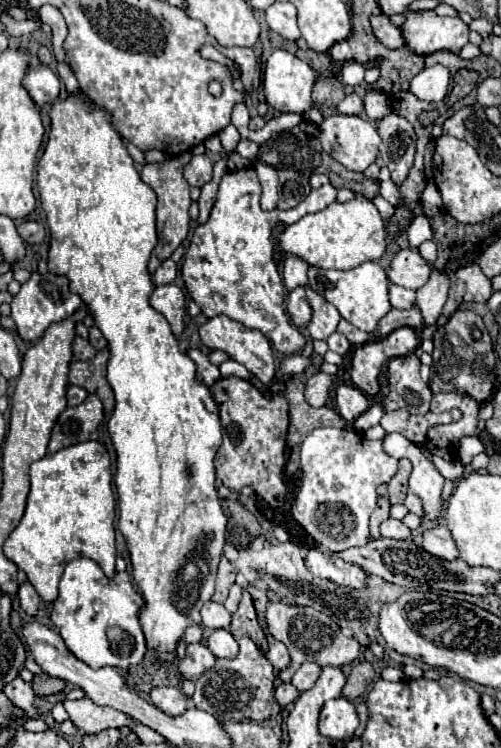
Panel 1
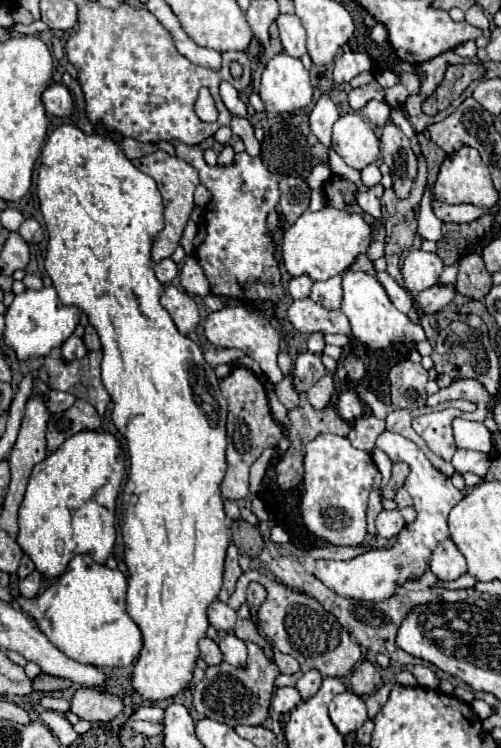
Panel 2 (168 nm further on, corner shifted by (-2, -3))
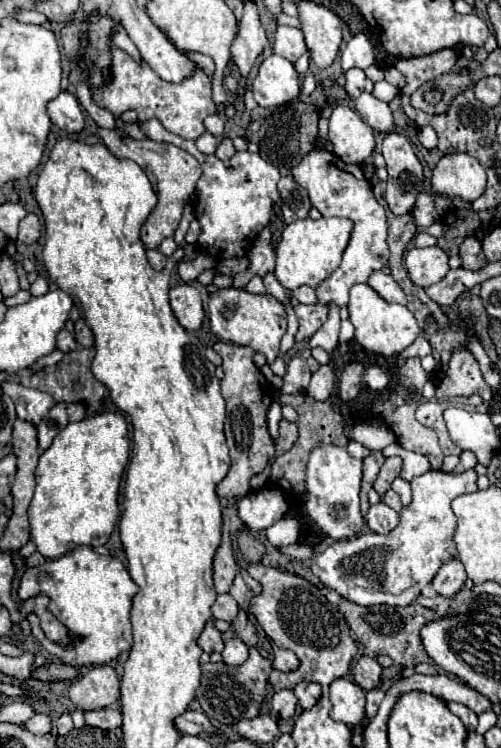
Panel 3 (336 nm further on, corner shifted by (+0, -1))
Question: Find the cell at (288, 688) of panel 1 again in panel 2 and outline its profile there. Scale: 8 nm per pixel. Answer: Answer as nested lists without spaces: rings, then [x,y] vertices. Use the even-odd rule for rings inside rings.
[[[277,688],[271,700],[271,708],[277,714],[291,712],[301,702],[301,694],[297,688]]]

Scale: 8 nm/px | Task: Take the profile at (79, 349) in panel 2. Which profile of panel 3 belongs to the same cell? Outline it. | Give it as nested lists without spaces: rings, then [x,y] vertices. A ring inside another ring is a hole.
[[[65,328],[59,330],[59,336],[57,336],[57,348],[61,352],[73,352],[77,348],[77,342],[73,338],[73,334],[69,334]]]

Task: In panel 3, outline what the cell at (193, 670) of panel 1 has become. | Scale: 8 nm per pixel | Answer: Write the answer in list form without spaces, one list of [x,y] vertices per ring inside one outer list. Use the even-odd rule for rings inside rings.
[[[209,620],[197,640],[197,644],[205,650],[205,652],[221,652],[223,650],[223,638],[221,638],[221,632],[215,628],[213,620]]]

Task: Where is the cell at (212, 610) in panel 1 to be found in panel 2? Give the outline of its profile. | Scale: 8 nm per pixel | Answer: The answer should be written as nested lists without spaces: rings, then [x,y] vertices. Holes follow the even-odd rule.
[[[215,600],[215,602],[209,604],[209,608],[207,608],[207,618],[209,618],[209,624],[211,624],[217,632],[229,632],[229,630],[233,630],[233,626],[235,626],[237,614],[235,614],[235,610],[229,608],[227,604]]]

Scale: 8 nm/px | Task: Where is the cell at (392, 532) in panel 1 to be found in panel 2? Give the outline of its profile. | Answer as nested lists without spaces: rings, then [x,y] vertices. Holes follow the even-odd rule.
[[[383,510],[377,520],[375,520],[375,526],[377,526],[377,534],[381,538],[395,538],[403,526],[405,526],[405,520],[401,518],[399,510]]]

